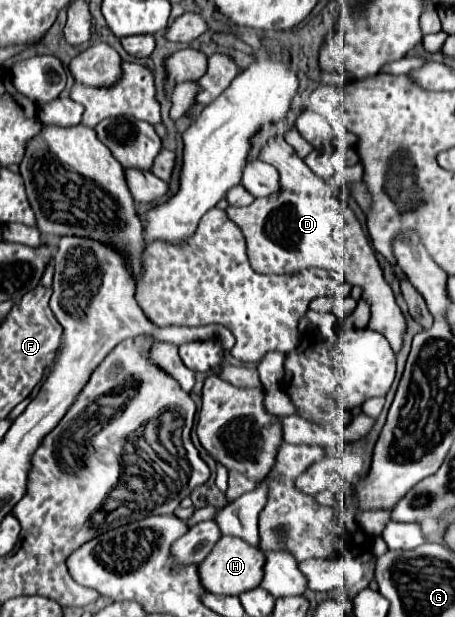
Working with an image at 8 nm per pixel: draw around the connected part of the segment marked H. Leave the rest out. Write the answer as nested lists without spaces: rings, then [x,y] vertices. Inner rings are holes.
[[[222,536],[212,548],[212,552],[202,560],[202,564],[198,566],[198,572],[208,592],[222,594],[222,596],[240,596],[246,590],[260,586],[264,564],[266,564],[266,556],[262,550],[258,550],[256,546],[250,546],[248,542],[242,542],[240,538]]]

